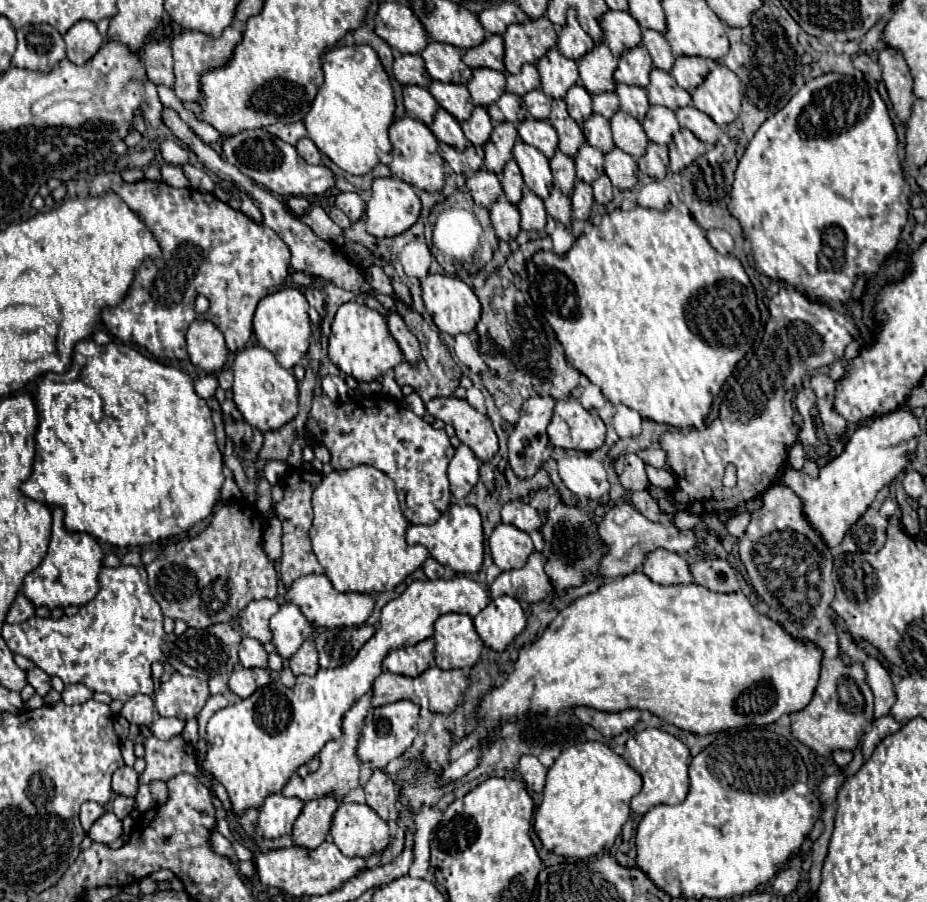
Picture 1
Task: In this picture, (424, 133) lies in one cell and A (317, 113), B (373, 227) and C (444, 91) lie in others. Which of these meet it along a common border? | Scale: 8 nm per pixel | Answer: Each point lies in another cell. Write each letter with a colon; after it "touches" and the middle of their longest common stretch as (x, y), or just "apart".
A: touches (388, 135)
B: touches (403, 180)
C: apart

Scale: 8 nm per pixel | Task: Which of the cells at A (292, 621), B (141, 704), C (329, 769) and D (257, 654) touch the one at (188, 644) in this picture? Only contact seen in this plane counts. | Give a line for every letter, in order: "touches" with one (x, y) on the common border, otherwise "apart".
A: apart
B: apart
C: apart
D: touches (238, 651)

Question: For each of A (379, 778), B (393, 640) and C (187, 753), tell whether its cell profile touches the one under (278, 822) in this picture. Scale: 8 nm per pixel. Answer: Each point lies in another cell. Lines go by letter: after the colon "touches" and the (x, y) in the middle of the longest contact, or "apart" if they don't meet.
A: apart
B: touches (266, 797)
C: apart

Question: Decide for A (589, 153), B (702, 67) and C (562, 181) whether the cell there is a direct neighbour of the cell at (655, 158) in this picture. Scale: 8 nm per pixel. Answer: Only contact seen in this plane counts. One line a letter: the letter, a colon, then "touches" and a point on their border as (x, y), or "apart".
A: apart
B: apart
C: apart

